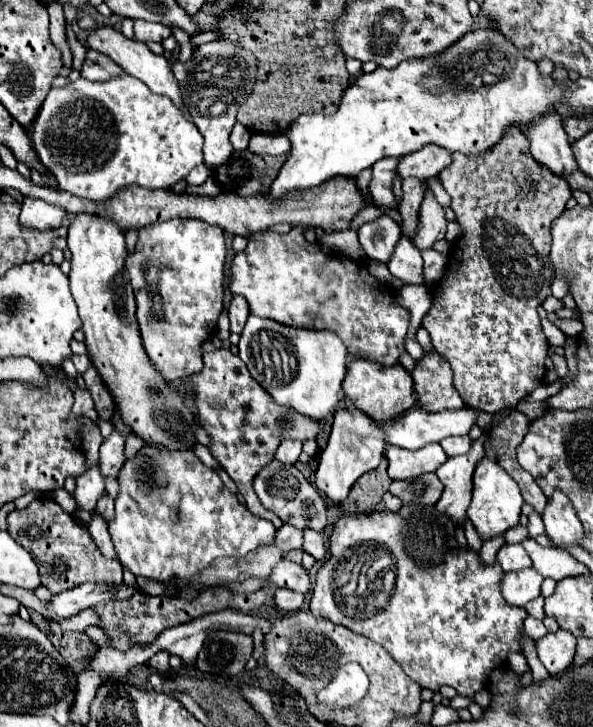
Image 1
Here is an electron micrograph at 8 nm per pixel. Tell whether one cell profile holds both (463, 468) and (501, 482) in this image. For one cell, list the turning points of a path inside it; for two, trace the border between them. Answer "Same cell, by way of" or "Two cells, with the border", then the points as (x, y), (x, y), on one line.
Two cells, with the border (467, 519), (467, 511), (472, 499), (472, 478), (474, 475), (474, 470), (476, 469), (478, 462), (485, 457)

